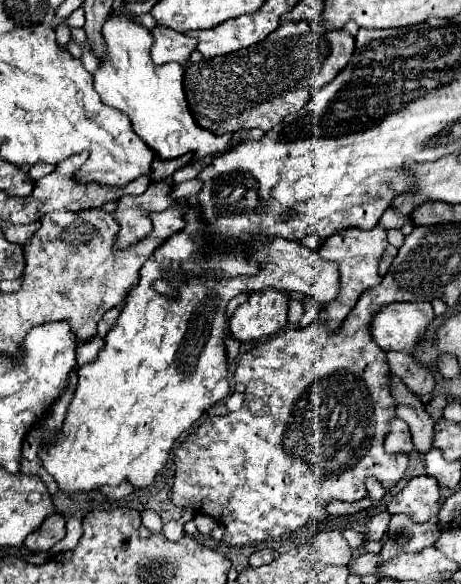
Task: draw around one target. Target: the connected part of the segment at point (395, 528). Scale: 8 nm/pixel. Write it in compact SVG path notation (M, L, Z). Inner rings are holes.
M393 515L391 523L385 531L385 535L381 537L381 553L379 553L379 561L389 561L391 557L397 557L399 553L419 553L429 545L435 545L439 535L439 527L437 527L437 517L433 517L429 523L425 525L417 525L413 521L409 521L407 515Z

